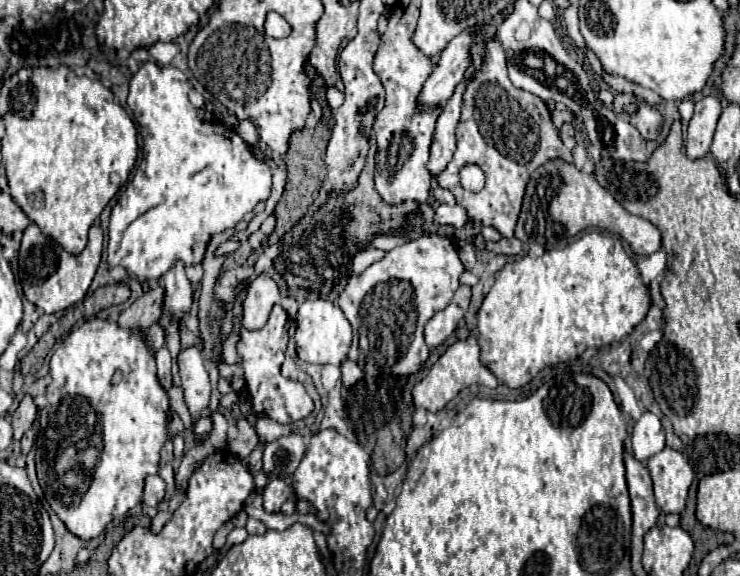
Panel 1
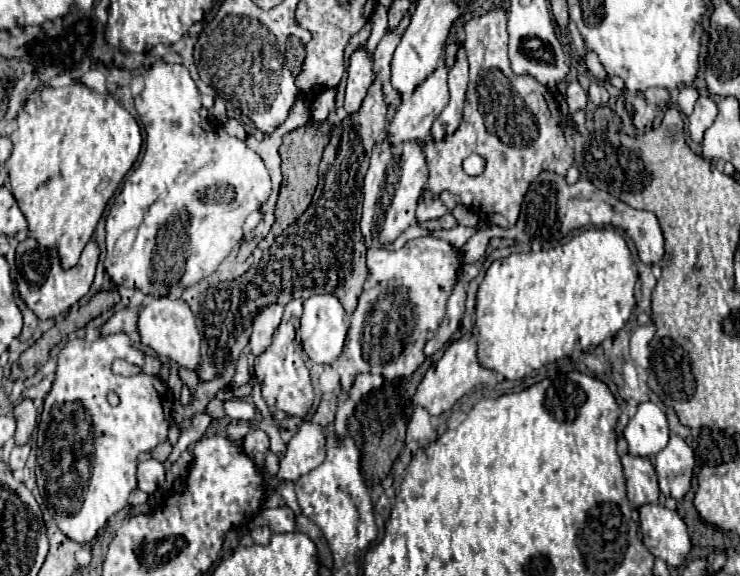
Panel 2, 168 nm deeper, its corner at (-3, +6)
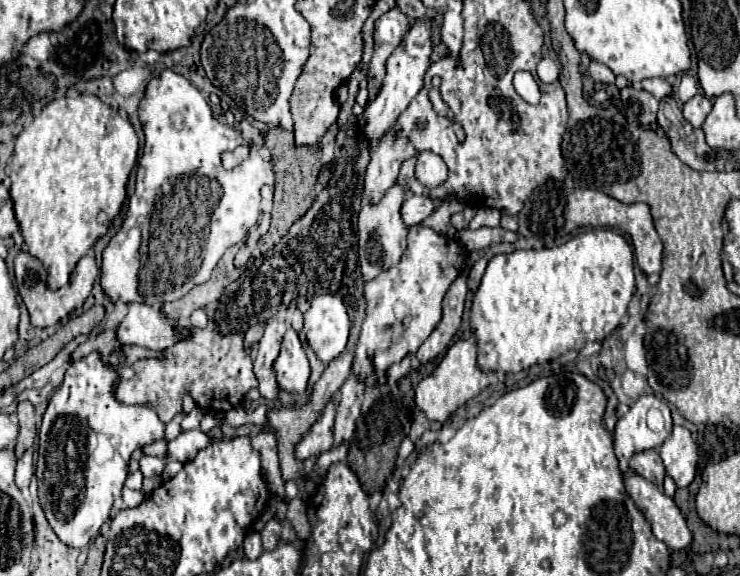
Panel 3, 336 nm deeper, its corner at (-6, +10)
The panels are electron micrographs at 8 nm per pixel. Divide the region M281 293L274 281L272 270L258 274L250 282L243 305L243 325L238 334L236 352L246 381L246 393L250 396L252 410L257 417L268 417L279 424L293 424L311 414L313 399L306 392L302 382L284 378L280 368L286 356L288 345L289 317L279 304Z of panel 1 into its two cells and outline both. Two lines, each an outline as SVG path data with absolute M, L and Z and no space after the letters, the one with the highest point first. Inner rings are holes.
M272 270L258 274L250 282L243 305L243 326L248 330L258 330L265 326L273 307L281 301L278 283L274 281Z
M280 304L273 307L265 326L258 330L248 330L242 325L238 334L236 352L240 356L240 366L246 381L246 393L250 396L252 410L257 417L268 417L279 424L293 424L311 414L313 399L306 392L302 382L284 378L280 368L286 356L288 345L288 315Z

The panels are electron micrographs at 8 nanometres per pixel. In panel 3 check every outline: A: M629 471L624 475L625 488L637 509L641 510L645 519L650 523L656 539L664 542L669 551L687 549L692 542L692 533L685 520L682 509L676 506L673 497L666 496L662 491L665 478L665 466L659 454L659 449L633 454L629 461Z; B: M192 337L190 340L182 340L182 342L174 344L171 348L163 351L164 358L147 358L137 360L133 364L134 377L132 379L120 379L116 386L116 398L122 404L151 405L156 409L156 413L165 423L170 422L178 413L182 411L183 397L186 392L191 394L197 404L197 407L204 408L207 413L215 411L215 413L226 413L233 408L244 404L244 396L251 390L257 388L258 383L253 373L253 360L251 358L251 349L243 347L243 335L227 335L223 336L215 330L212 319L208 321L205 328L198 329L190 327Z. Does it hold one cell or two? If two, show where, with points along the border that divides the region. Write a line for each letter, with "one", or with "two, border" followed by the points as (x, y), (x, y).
A: two, border (629, 471), (641, 475), (660, 489)
B: one

